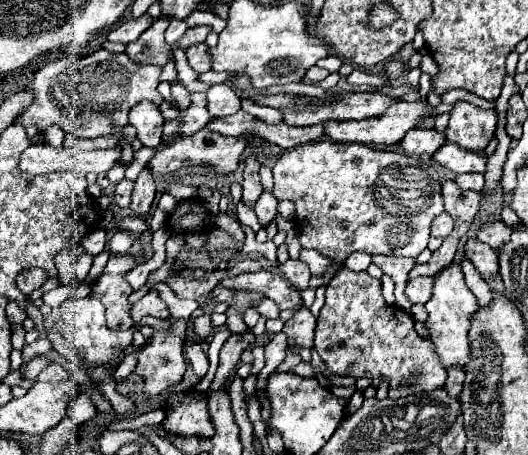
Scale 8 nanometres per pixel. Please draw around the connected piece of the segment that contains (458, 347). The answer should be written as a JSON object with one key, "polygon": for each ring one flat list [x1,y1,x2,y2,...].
{"polygon":[[456,263,444,267,438,275,434,275,434,287,432,287,432,297,424,303,424,309,428,311,426,319,426,329,430,333,430,341,434,343,434,351,440,357,440,363,444,367,460,365,466,367,468,363,468,353,470,353,470,343,468,343,468,329,470,329,470,313,478,309,478,301,474,293,468,289,464,283,464,275]]}

